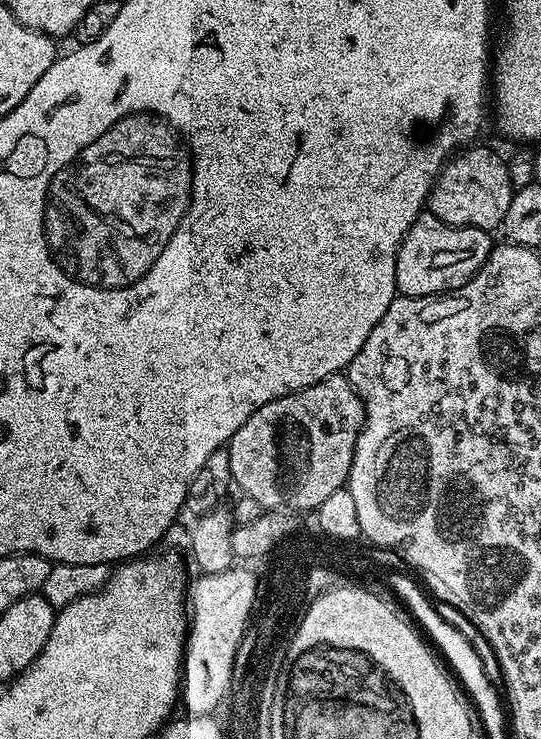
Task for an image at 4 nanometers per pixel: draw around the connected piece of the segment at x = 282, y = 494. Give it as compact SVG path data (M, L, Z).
M344 374L328 376L314 386L306 386L306 390L291 392L282 398L274 398L274 402L266 402L266 406L256 408L254 414L250 414L250 418L246 418L246 422L242 422L240 429L232 435L232 439L226 445L230 454L230 474L232 475L233 485L237 489L240 487L254 503L261 504L259 506L261 509L291 510L293 513L309 511L308 513L311 513L313 510L320 508L322 502L326 502L326 498L330 498L330 494L334 494L334 490L347 485L350 466L354 462L354 446L358 442L358 434L363 425L364 404L361 402L359 394L352 388L352 383L348 381L347 375Z

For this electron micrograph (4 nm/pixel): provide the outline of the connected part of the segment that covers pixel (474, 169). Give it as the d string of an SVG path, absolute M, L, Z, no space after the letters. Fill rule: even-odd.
M468 146L457 151L440 169L432 184L426 208L447 224L463 228L499 229L506 218L506 210L510 210L510 198L514 191L512 172L498 153L476 147Z

